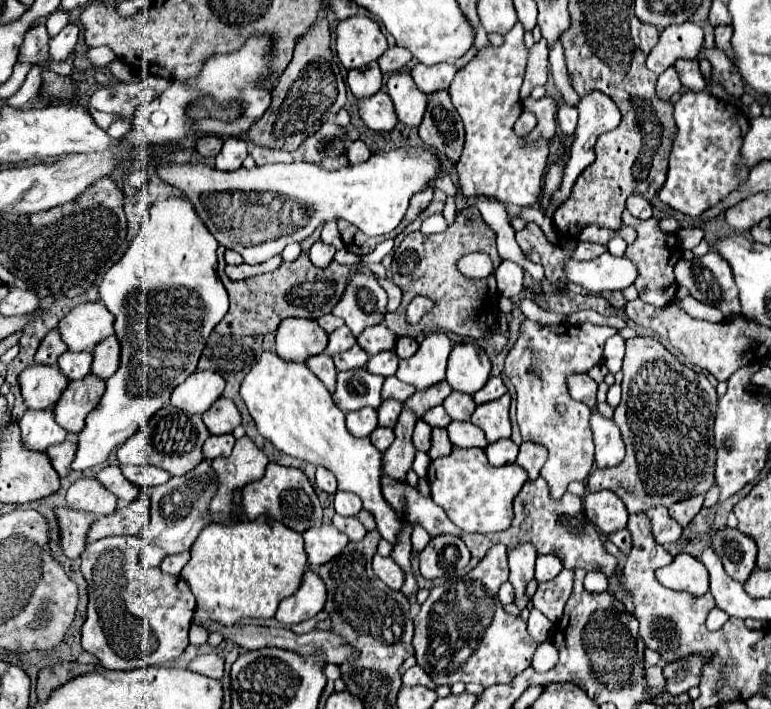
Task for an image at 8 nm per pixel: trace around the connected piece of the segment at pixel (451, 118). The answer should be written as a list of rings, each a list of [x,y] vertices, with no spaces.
[[[448,91],[428,95],[428,107],[418,127],[418,135],[426,147],[444,155],[452,163],[460,159],[464,145],[464,127],[450,101]]]

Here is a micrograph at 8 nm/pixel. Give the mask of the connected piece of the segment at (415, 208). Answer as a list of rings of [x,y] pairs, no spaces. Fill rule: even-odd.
[[[431,186],[424,189],[424,191],[420,191],[420,193],[416,193],[416,195],[410,199],[407,212],[398,227],[396,227],[390,235],[386,235],[386,237],[396,237],[402,229],[405,229],[410,223],[412,223],[422,212],[422,209],[426,209],[426,207],[429,206],[433,199],[433,194],[434,188]]]

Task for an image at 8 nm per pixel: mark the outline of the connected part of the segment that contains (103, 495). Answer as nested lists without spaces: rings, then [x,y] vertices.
[[[80,477],[78,481],[74,481],[68,487],[66,501],[70,509],[90,511],[94,515],[108,515],[114,513],[118,507],[116,495],[92,477]]]

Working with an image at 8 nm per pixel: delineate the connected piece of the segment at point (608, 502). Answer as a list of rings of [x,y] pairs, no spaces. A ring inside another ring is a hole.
[[[608,489],[588,493],[584,497],[584,513],[604,535],[616,529],[624,529],[628,521],[628,511],[622,499]]]

